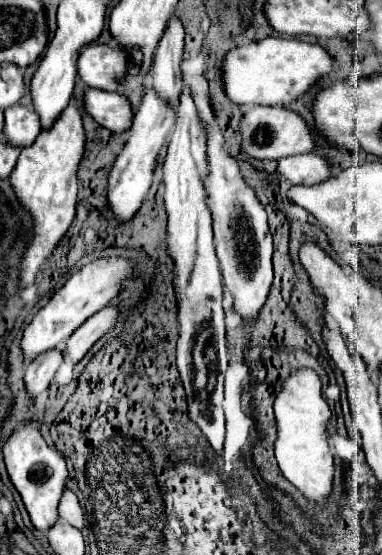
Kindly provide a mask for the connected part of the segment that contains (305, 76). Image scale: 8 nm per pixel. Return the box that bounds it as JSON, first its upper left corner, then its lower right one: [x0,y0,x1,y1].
[221,38,333,106]

